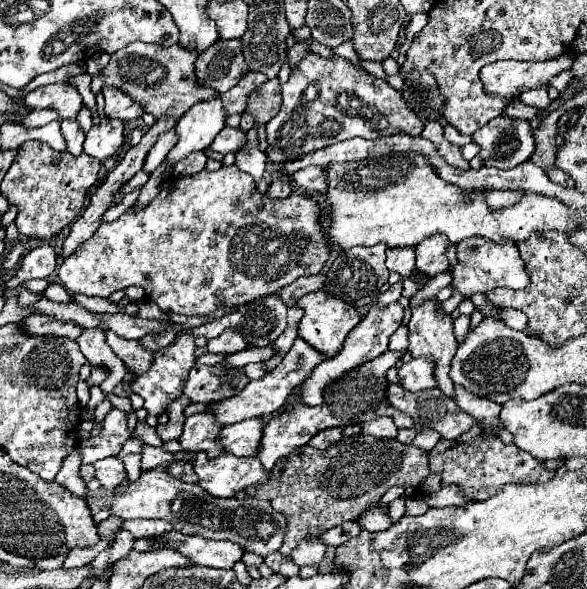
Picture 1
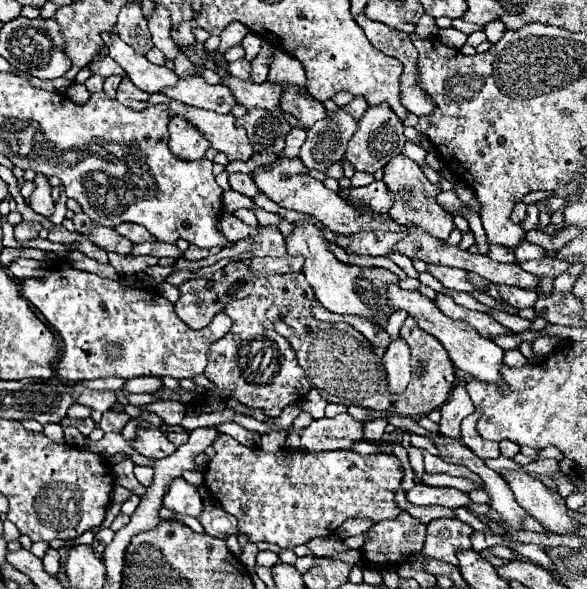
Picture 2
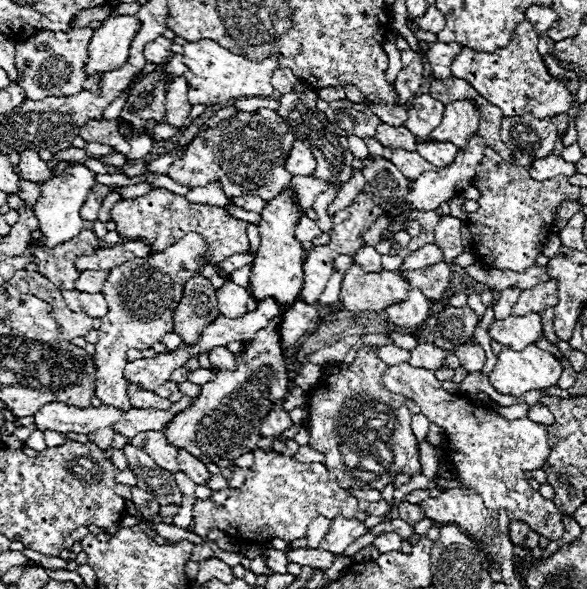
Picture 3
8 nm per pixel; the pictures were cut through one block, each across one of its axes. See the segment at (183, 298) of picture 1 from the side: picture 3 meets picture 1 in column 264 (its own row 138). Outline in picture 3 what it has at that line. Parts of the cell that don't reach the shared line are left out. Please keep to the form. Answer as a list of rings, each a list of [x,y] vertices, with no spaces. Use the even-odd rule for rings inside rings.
[[[262,108],[258,112],[240,112],[228,122],[200,132],[188,146],[186,154],[170,166],[168,178],[190,188],[218,182],[228,198],[258,194],[268,202],[292,180],[292,174],[284,168],[284,160],[286,154],[290,154],[294,140],[294,134],[274,110]]]

